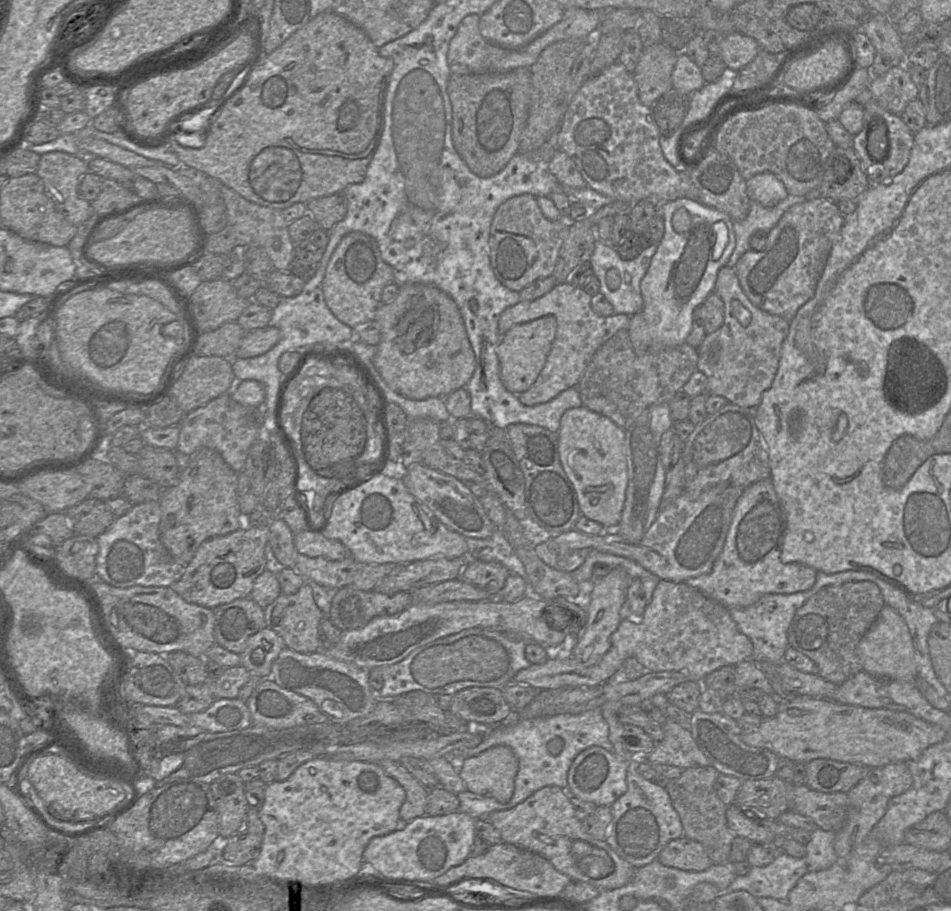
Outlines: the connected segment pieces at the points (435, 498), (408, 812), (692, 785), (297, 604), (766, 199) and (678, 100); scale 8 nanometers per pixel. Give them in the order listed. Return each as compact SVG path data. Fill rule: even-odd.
M413 463L406 467L402 478L407 490L417 498L448 529L465 538L486 539L499 528L489 519L480 500L461 480L427 467Z
M384 760L379 766L405 790L406 799L400 808L400 817L409 823L426 815L428 789L415 779L400 762Z
M690 767L682 774L669 780L665 790L673 807L678 812L685 836L701 843L713 864L729 864L732 841L735 834L730 830L726 819L726 805L717 795L716 781L719 772L714 767Z
M308 582L294 594L281 593L274 602L264 608L264 615L267 626L283 638L286 647L306 654L322 649L319 626L324 615L313 598Z
M771 172L758 173L746 181L749 199L764 207L774 207L789 197L784 183Z
M674 88L660 96L651 109L661 135L672 136L680 128L689 107L690 96Z

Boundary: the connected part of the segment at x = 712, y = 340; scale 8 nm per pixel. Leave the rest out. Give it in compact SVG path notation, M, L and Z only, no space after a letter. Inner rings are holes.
M722 267L714 292L724 303L724 322L713 333L706 334L697 348L697 368L707 377L707 393L722 396L742 408L756 409L763 393L770 388L777 373L783 341L789 322L756 307L746 296L735 267Z

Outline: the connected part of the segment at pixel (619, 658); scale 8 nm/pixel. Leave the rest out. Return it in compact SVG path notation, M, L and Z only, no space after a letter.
M659 580L658 584L653 592L651 600L647 602L643 616L639 619L624 619L621 621L617 630L612 634L610 638L610 646L602 659L595 665L586 666L573 657L551 657L542 664L531 664L528 668L520 670L513 678L515 683L526 684L532 686L538 691L553 690L562 688L576 688L576 687L595 687L607 680L609 680L624 664L628 658L635 658L640 662L646 670L649 672L663 672L663 671L679 671L689 677L689 681L696 681L702 683L703 679L714 670L717 670L723 666L736 666L739 663L749 660L753 653L753 645L750 639L741 633L736 623L730 617L729 611L723 605L705 596L698 590L688 586L686 583L675 583L668 580Z

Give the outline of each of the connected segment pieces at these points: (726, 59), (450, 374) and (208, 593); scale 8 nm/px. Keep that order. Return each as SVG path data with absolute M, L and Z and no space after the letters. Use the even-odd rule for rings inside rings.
M731 32L723 36L720 43L720 58L727 67L739 71L749 64L762 50L750 36Z
M351 232L341 239L329 260L323 280L323 294L330 311L351 328L358 328L371 320L377 323L381 337L373 363L389 388L412 400L443 398L454 420L475 417L465 386L476 369L476 357L456 302L433 285L406 283L399 285L394 301L382 303L382 290L391 283L396 283L395 271L382 259L377 242L366 234Z
M249 526L205 540L186 564L182 577L170 587L185 601L210 609L249 597L254 581L267 569L265 546L269 536L268 527Z

